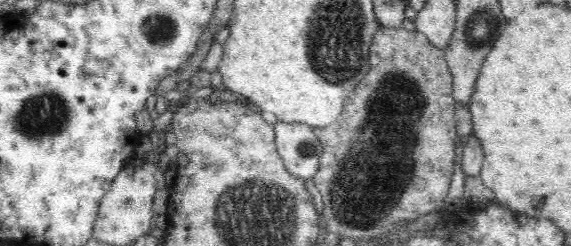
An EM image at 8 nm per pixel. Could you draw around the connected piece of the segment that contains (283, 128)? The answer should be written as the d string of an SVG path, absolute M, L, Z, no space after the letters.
M303 123L274 124L275 145L285 167L293 176L311 179L320 167L323 145L314 128Z

